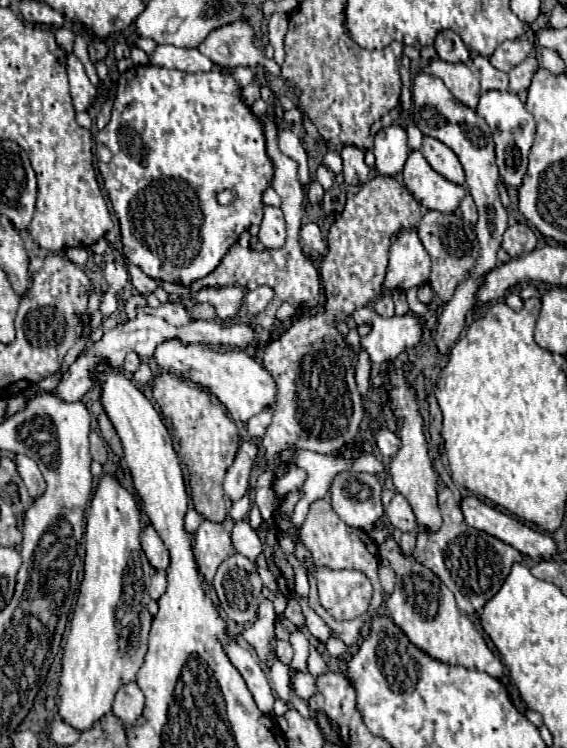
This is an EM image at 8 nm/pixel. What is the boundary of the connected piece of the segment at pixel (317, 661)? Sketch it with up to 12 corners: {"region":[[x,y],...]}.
{"region":[[311,647],[307,665],[313,677],[329,671],[323,657]]}

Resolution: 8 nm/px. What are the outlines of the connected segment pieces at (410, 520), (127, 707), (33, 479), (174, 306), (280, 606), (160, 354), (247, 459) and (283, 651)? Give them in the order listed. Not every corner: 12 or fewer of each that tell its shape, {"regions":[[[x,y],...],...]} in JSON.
{"regions":[[[401,493],[385,507],[393,529],[411,533],[417,527],[413,509]],[[131,681],[115,693],[113,713],[131,727],[143,713],[143,691]],[[17,455],[19,475],[31,499],[45,491],[37,463],[25,455]],[[163,303],[145,307],[149,315],[163,317],[173,327],[191,323],[183,303]],[[266,587],[262,593],[272,601],[277,616],[283,615],[288,602],[282,593]],[[159,343],[161,369],[209,389],[235,421],[275,403],[277,387],[241,349]],[[243,441],[223,479],[231,501],[245,495],[259,445]],[[277,641],[275,655],[283,663],[291,663],[293,647],[287,641]]]}

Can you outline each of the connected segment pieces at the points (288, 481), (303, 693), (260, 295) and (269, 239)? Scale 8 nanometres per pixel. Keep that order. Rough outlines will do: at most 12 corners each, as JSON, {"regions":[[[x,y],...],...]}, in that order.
{"regions":[[[298,467],[272,481],[278,497],[303,485],[307,474]],[[295,673],[293,691],[303,699],[317,693],[309,673]],[[265,285],[245,297],[247,313],[255,317],[269,305],[273,291]],[[265,207],[257,237],[267,249],[283,247],[281,209]]]}

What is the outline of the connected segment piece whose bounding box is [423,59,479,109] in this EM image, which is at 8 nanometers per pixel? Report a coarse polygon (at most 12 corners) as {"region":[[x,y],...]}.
{"region":[[431,59],[423,73],[443,79],[467,107],[479,103],[479,81],[463,63]]}

